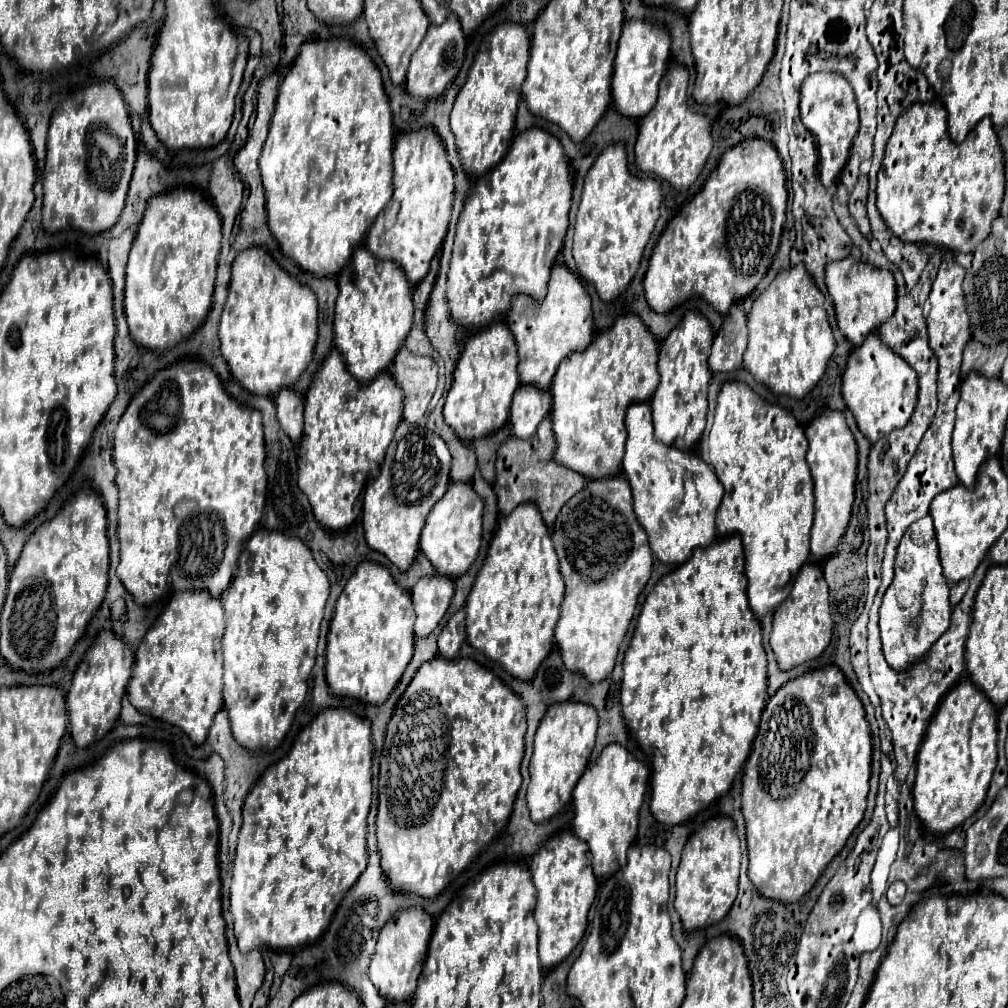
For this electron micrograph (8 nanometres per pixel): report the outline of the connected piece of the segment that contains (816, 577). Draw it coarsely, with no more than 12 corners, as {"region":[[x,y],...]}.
{"region":[[822,566],[800,568],[774,610],[782,670],[818,658],[832,638]]}

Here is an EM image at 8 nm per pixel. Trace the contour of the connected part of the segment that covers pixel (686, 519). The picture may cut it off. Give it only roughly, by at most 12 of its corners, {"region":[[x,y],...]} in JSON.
{"region":[[628,406],[622,472],[662,562],[716,538],[722,484]]}

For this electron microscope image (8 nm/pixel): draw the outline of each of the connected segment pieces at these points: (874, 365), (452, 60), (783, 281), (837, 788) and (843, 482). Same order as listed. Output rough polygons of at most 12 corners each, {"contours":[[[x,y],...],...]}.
{"contours":[[[874,332],[850,352],[842,396],[874,444],[908,424],[914,370]],[[458,16],[432,24],[404,82],[420,100],[440,96],[458,74],[466,34]],[[804,266],[748,312],[744,368],[804,398],[836,342]],[[834,664],[766,704],[748,876],[798,902],[864,818],[872,734]],[[838,410],[806,426],[814,480],[810,552],[838,552],[858,448]]]}

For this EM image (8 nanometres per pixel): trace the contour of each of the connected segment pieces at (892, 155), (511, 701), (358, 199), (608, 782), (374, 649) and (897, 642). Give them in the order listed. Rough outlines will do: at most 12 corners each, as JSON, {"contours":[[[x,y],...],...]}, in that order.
{"contours":[[[940,100],[896,120],[876,206],[904,242],[990,234],[1005,183],[990,118],[962,144]],[[472,658],[418,668],[376,816],[438,896],[506,826],[526,706]],[[346,38],[306,40],[258,162],[268,226],[336,276],[390,202],[394,122]],[[608,744],[574,788],[598,878],[636,840],[650,770]],[[376,562],[346,582],[326,682],[382,704],[414,652],[410,592]],[[930,516],[898,546],[880,606],[894,670],[926,656],[950,624]]]}

